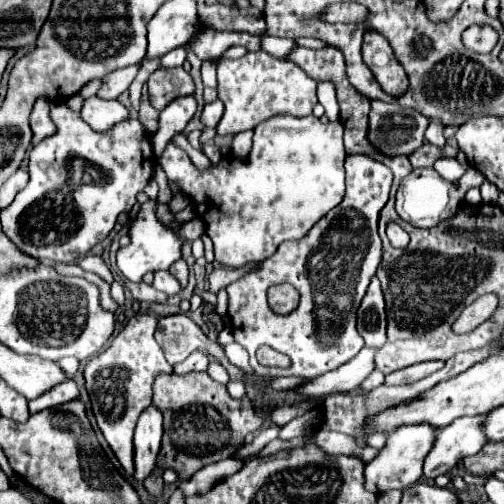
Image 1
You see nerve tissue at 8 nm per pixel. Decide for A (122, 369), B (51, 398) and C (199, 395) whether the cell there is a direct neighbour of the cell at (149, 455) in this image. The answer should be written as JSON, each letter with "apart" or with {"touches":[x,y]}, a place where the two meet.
{"A":{"touches":[133,438]},"B":"apart","C":{"touches":[160,441]}}

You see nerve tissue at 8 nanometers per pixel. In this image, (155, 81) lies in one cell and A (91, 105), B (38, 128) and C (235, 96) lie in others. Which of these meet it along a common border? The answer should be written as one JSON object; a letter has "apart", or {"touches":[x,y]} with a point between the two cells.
{"A":"apart","B":"apart","C":"apart"}

